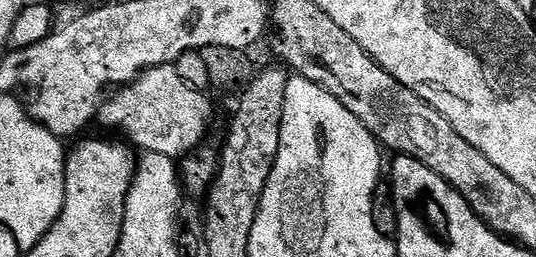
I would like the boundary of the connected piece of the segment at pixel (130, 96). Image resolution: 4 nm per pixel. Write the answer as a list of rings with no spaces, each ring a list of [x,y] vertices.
[[[173,64],[145,69],[132,82],[117,88],[112,93],[116,94],[99,106],[98,121],[108,129],[125,133],[137,150],[157,152],[173,159],[187,157],[203,142],[200,140],[208,129],[210,109],[207,99],[188,85],[177,69]]]

